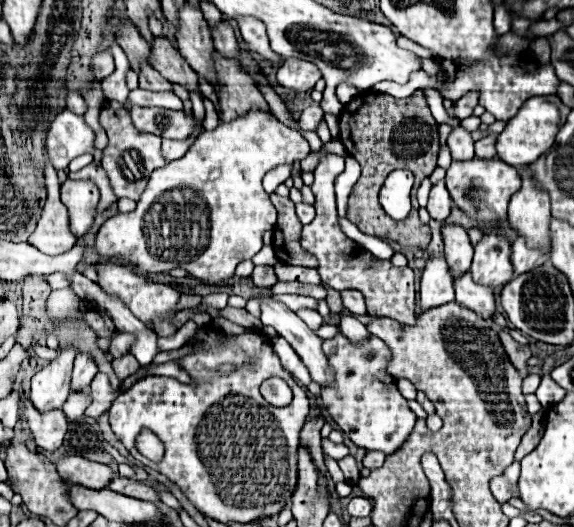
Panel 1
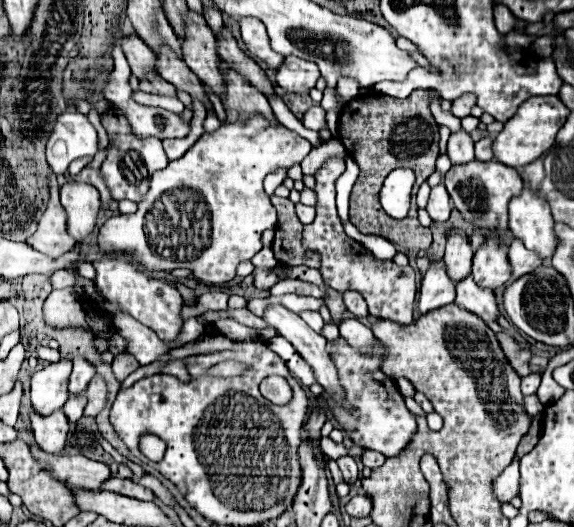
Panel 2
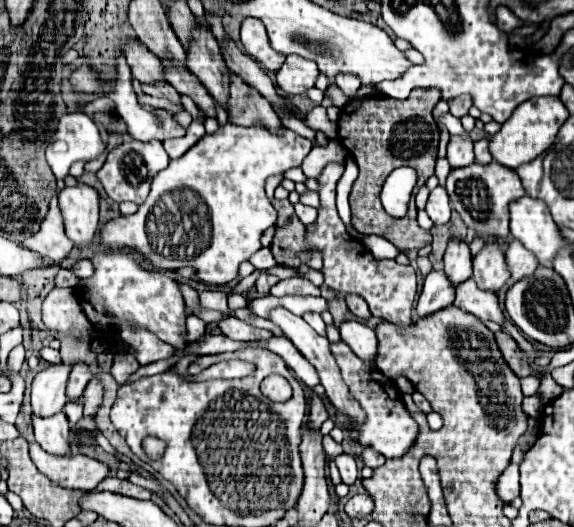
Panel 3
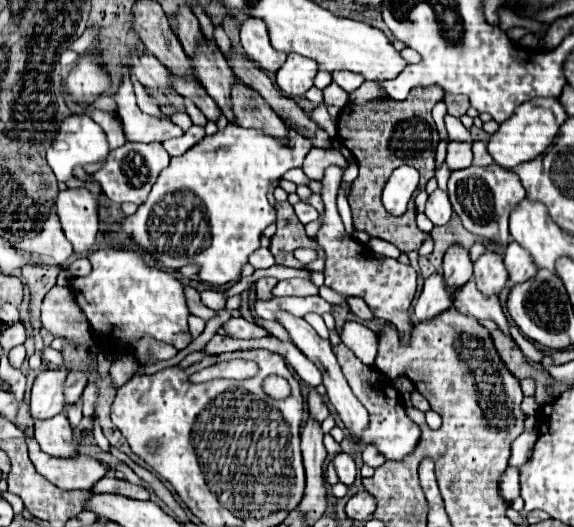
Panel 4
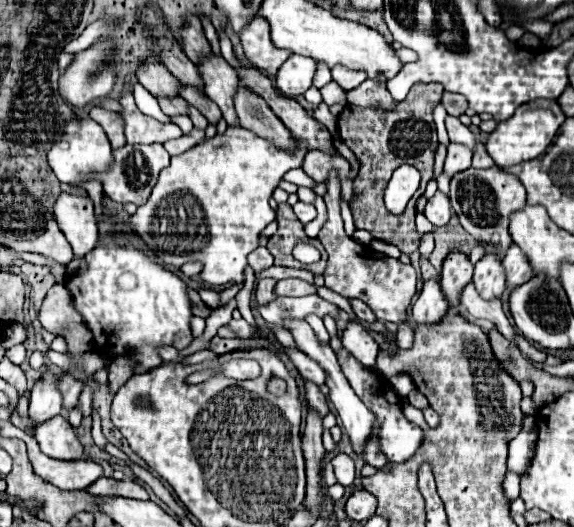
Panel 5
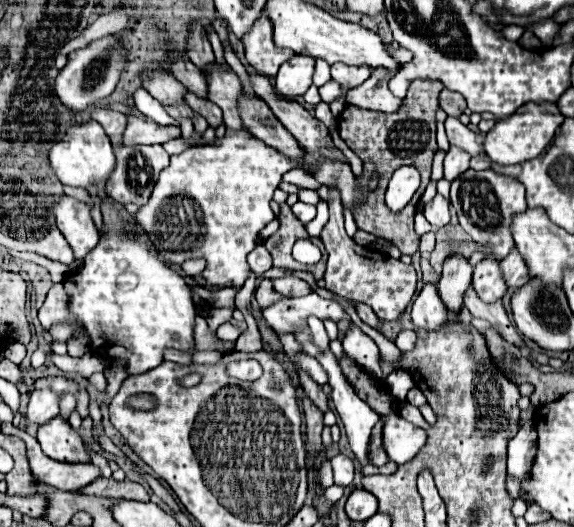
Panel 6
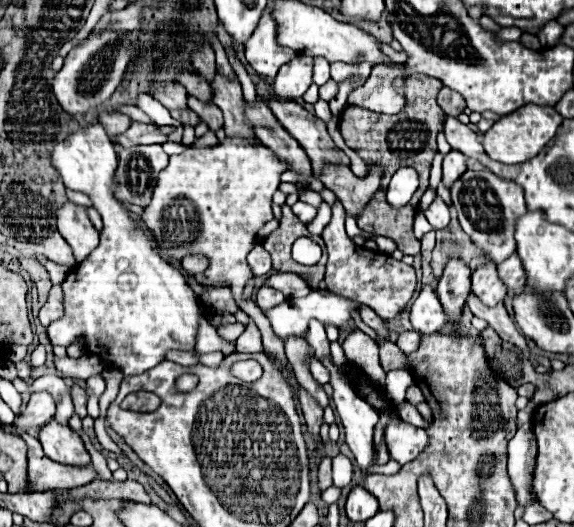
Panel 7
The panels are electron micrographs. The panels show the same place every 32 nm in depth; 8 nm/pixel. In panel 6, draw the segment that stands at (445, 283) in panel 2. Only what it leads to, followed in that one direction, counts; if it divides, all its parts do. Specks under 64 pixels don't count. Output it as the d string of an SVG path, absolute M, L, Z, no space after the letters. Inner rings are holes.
M426 282L424 288L420 290L416 302L412 304L414 326L426 328L426 330L436 330L436 326L442 326L446 316L448 316L448 312L446 312L446 306L440 298L436 284Z

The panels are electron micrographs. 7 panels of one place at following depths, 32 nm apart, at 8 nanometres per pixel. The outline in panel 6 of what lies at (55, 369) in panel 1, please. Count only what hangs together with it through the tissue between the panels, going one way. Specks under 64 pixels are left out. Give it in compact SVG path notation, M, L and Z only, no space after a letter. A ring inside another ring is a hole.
M40 388L30 392L30 404L26 412L28 424L40 426L48 422L50 418L58 416L58 412L60 412L60 398L56 392L52 392L50 388Z

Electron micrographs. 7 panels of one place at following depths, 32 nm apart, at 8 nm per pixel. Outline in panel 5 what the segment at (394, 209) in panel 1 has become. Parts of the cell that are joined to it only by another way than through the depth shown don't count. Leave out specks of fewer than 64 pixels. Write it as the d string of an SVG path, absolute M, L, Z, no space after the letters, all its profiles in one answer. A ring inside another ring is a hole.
M402 164L390 178L384 190L384 204L390 214L402 214L412 194L418 190L420 172L408 164Z

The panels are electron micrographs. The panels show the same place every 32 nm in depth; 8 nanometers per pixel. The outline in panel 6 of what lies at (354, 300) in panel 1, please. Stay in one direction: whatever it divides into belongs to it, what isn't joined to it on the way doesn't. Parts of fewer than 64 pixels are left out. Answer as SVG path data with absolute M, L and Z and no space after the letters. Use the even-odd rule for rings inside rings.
M352 302L354 304L354 308L356 308L356 314L366 322L366 324L370 324L370 326L376 326L380 320L376 318L376 314L370 310L370 306L364 306L362 302Z

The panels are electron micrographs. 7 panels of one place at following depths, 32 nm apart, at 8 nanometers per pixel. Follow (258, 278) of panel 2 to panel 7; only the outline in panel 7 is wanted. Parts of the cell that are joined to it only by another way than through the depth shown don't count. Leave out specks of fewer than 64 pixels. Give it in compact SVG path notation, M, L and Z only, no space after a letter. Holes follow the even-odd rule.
M264 282L264 284L258 288L258 292L256 292L256 304L258 304L262 310L268 310L268 308L280 304L282 300L284 300L284 294L280 294L278 290L272 290L266 282Z

